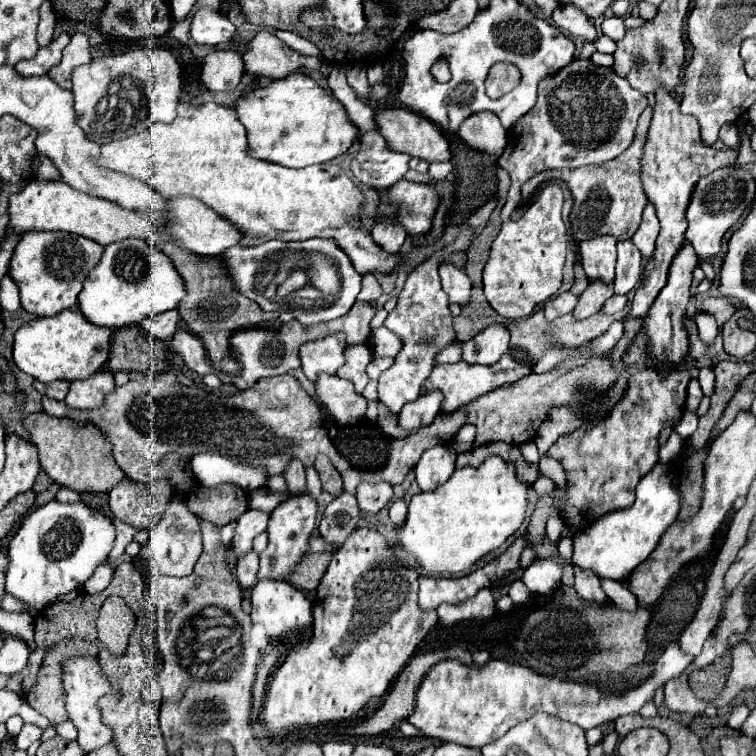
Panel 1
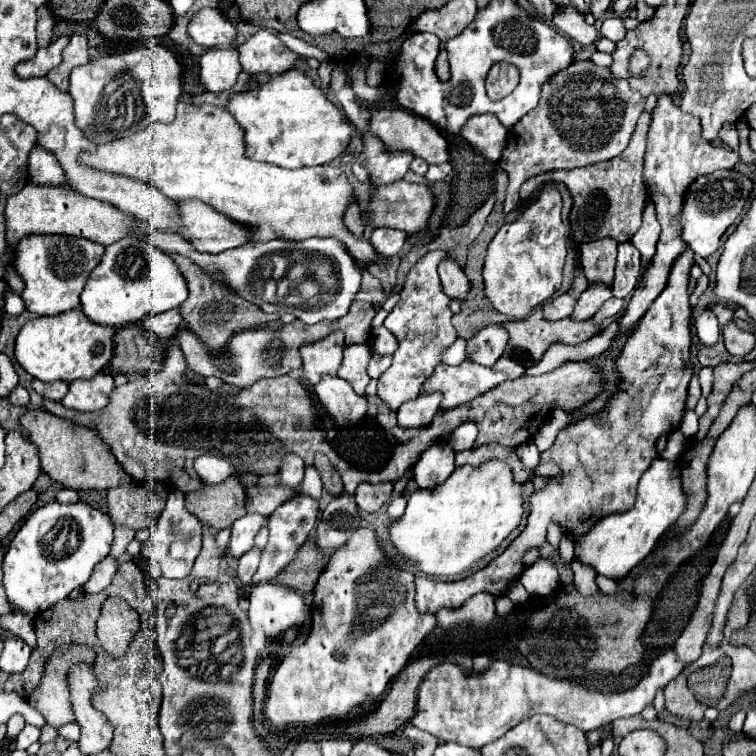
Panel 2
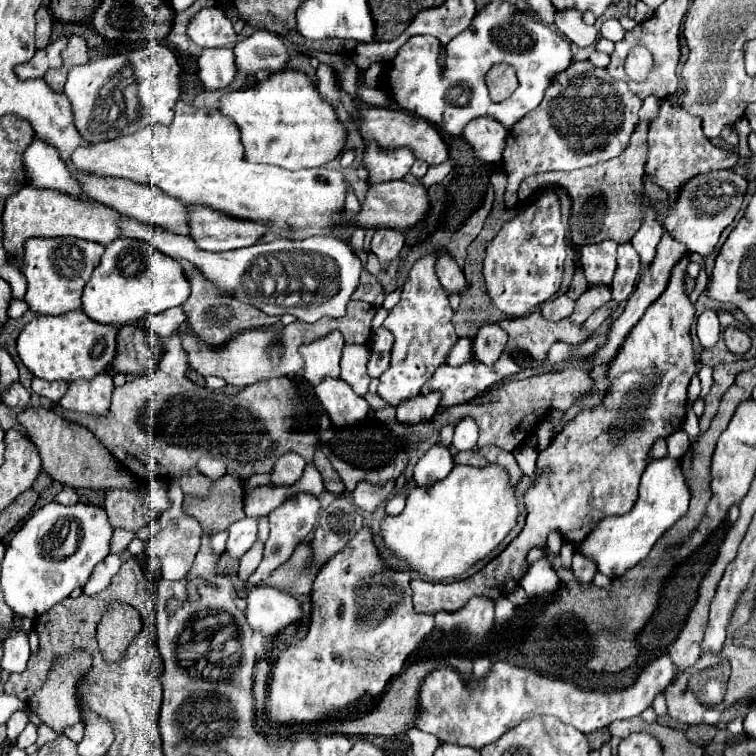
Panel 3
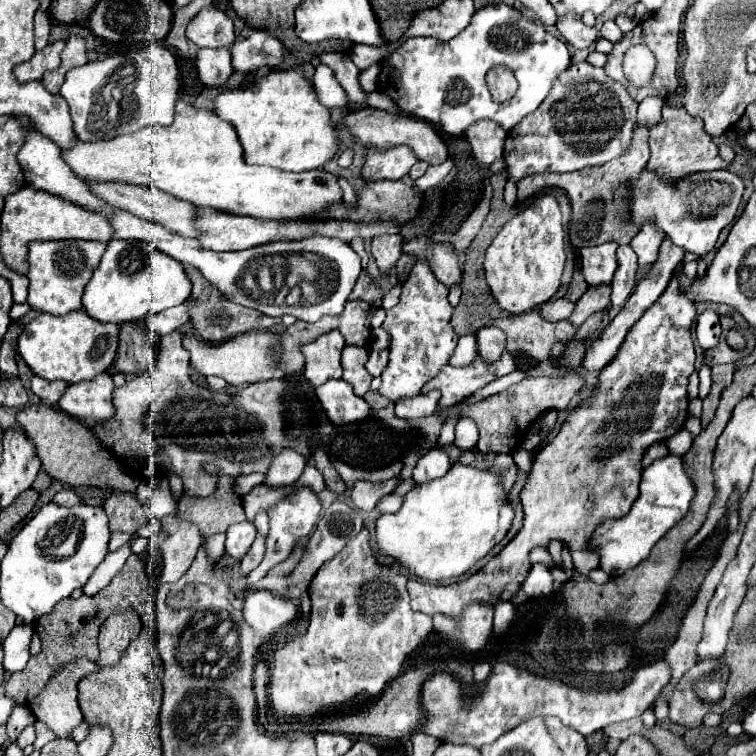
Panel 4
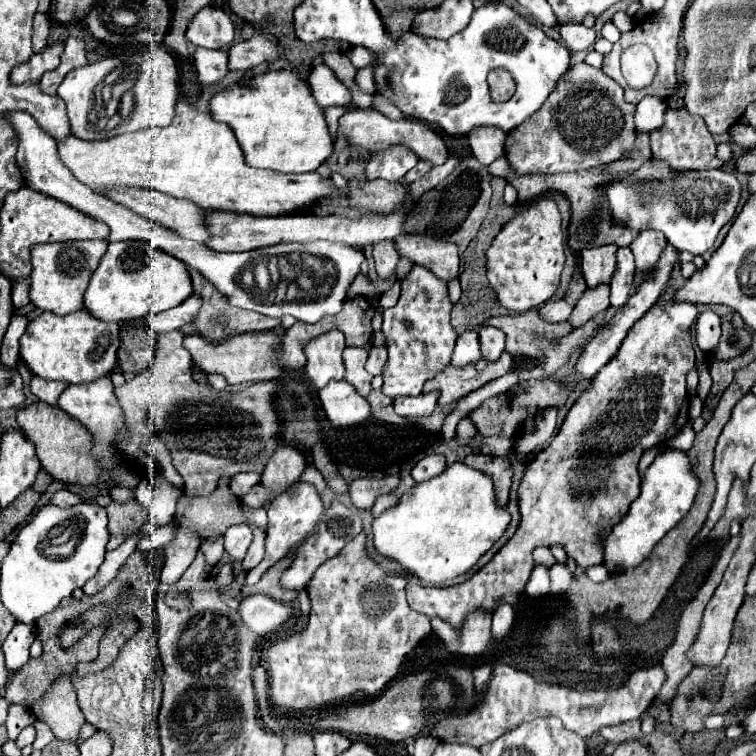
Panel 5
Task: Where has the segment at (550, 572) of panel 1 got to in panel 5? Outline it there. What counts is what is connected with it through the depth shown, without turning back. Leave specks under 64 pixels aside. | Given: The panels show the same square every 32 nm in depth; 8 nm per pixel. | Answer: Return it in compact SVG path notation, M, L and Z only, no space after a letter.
M536 566L530 576L530 582L526 586L526 594L528 596L542 596L542 594L548 594L548 590L550 590L548 570L544 566Z

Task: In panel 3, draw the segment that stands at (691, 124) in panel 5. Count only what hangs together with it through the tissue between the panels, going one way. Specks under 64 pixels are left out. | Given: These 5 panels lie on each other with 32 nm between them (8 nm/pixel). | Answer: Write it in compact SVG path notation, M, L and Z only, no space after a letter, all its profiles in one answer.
M662 100L658 118L650 124L648 134L648 162L646 174L654 178L656 184L666 188L672 196L676 196L678 188L696 174L714 172L722 168L732 168L738 156L724 156L722 148L714 146L702 132L702 120L684 112L684 108L672 106L668 100Z

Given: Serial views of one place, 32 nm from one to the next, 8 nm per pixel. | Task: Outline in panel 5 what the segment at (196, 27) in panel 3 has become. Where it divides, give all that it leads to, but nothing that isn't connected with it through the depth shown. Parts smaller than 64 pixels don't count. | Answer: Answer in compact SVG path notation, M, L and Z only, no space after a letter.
M202 8L188 24L186 38L194 46L220 50L234 40L234 22L220 8Z

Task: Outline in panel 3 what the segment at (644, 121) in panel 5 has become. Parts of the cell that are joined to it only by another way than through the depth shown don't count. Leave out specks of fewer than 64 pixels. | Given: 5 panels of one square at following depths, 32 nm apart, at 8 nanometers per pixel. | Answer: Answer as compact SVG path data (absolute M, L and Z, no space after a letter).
M650 95L644 100L638 116L640 116L640 120L648 120L648 124L652 124L658 116L658 110L660 110L660 98Z

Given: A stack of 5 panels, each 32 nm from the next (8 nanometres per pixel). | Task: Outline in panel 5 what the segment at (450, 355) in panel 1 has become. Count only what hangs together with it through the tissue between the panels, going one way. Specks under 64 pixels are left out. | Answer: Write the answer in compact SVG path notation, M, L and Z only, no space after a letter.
M468 330L468 332L460 334L458 340L456 340L454 354L452 354L452 364L454 366L466 366L466 364L474 364L476 360L482 360L478 332Z

